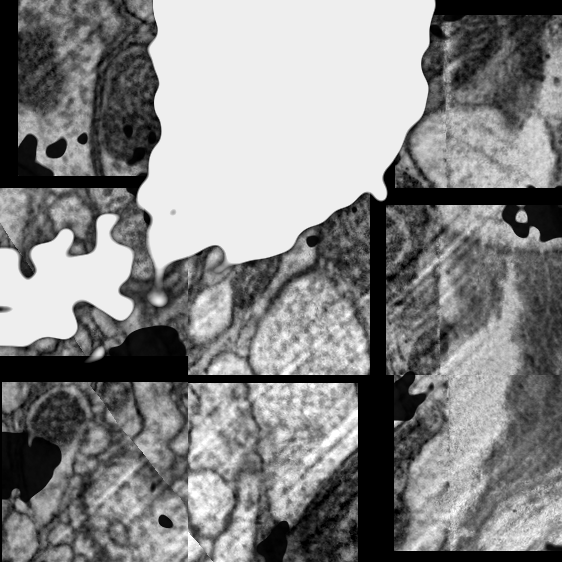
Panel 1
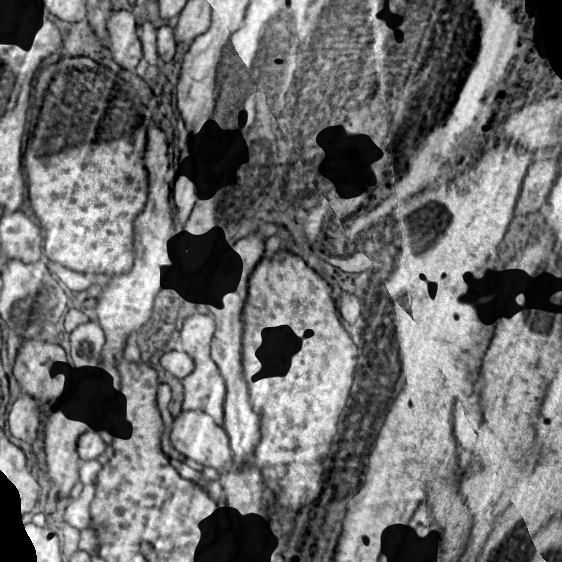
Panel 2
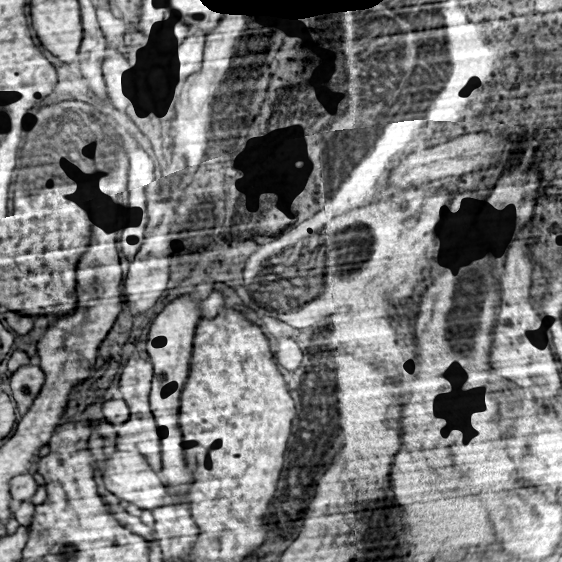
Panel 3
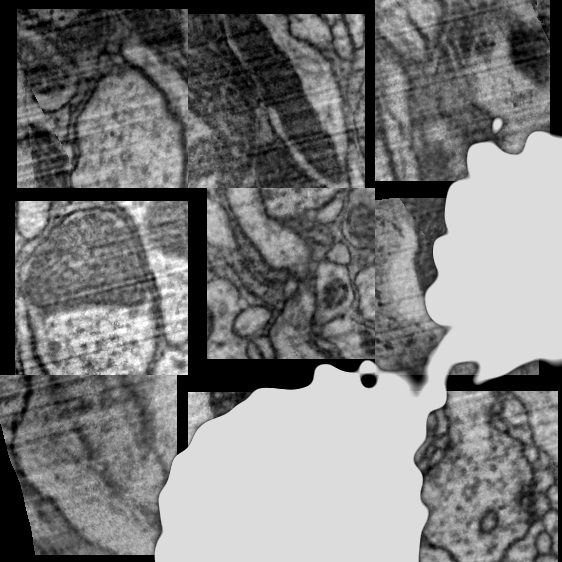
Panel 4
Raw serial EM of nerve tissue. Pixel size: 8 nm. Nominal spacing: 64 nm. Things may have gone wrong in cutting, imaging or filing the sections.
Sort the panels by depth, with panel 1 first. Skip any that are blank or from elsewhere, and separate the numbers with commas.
1, 4, 2, 3

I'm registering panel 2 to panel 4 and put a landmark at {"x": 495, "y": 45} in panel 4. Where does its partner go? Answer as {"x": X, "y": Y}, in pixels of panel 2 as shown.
{"x": 455, "y": 205}

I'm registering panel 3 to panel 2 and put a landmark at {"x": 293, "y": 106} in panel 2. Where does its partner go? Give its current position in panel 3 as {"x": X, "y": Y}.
{"x": 263, "y": 117}

